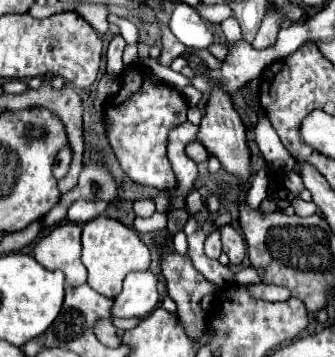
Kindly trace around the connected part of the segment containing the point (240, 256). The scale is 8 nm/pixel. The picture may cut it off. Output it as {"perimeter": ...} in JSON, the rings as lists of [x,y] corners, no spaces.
{"perimeter":[[[228,224],[228,226],[222,226],[222,228],[220,228],[220,234],[222,234],[224,252],[228,254],[230,264],[234,264],[234,266],[242,264],[242,260],[244,260],[244,256],[246,256],[246,244],[244,244],[242,234],[240,234],[236,228],[232,228],[230,224]]]}

